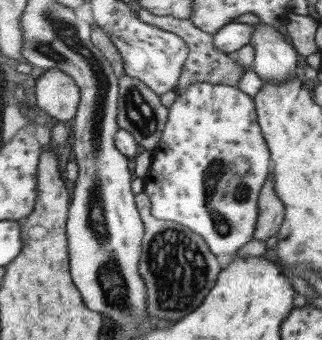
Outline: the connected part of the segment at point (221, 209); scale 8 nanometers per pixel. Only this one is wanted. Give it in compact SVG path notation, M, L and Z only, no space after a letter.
M198 81L184 93L177 93L169 107L168 123L154 149L149 175L143 191L149 195L154 217L176 221L206 240L215 255L234 255L254 239L261 217L259 197L272 173L272 153L258 121L253 97L236 86Z

